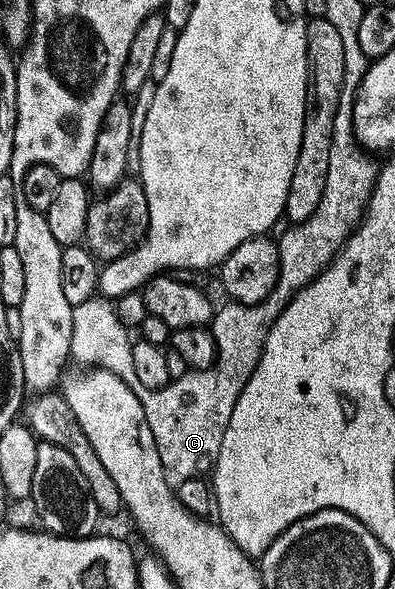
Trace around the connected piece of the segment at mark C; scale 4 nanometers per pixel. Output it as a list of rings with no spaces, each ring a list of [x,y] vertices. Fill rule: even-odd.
[[[336,119],[326,190],[314,214],[310,214],[310,218],[300,224],[288,226],[278,236],[280,276],[276,279],[275,290],[266,299],[260,304],[227,302],[221,308],[219,305],[210,325],[211,334],[216,340],[217,354],[216,362],[210,368],[185,371],[185,376],[177,380],[175,377],[165,388],[144,388],[142,382],[138,382],[138,374],[134,374],[133,341],[128,340],[129,329],[118,318],[115,303],[91,298],[73,307],[71,359],[78,360],[82,366],[108,368],[118,374],[126,386],[136,391],[165,469],[173,477],[183,477],[186,470],[193,476],[203,477],[215,468],[218,450],[222,446],[222,434],[226,434],[234,402],[238,402],[238,394],[262,354],[266,330],[280,317],[280,311],[296,293],[301,292],[319,272],[323,272],[360,223],[378,175],[378,164],[371,159],[375,160],[362,147],[351,119]]]

